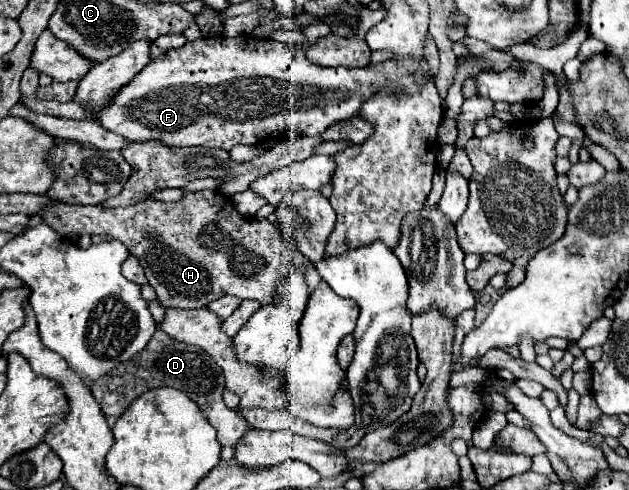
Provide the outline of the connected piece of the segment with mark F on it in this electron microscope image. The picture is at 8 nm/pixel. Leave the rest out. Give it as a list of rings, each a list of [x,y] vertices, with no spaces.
[[[197,38],[177,50],[167,50],[161,58],[151,60],[101,112],[95,114],[95,118],[103,128],[133,142],[157,140],[169,148],[207,146],[231,150],[237,144],[251,146],[271,138],[285,138],[287,134],[321,136],[331,124],[357,116],[361,104],[365,104],[369,96],[375,96],[377,88],[381,88],[387,78],[393,80],[393,84],[401,84],[405,92],[417,92],[421,76],[425,76],[425,80],[433,80],[427,60],[401,60],[401,64],[397,64],[397,60],[385,60],[367,68],[323,68],[311,64],[305,58],[303,48],[267,38]]]

